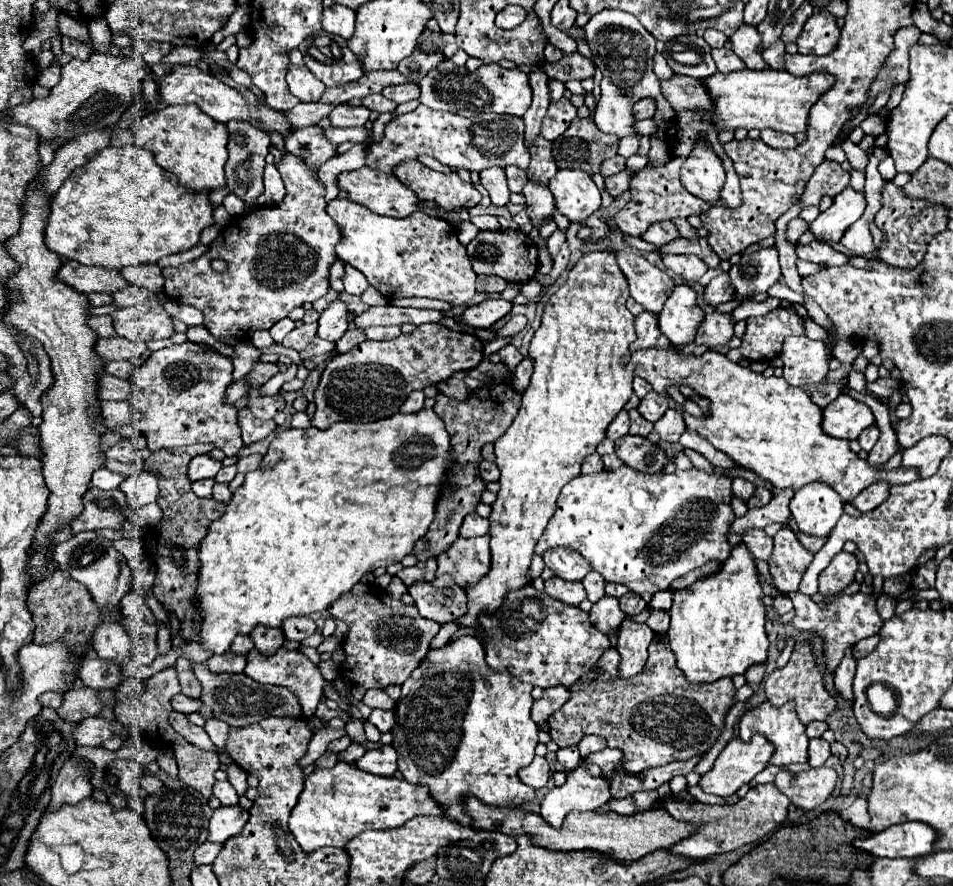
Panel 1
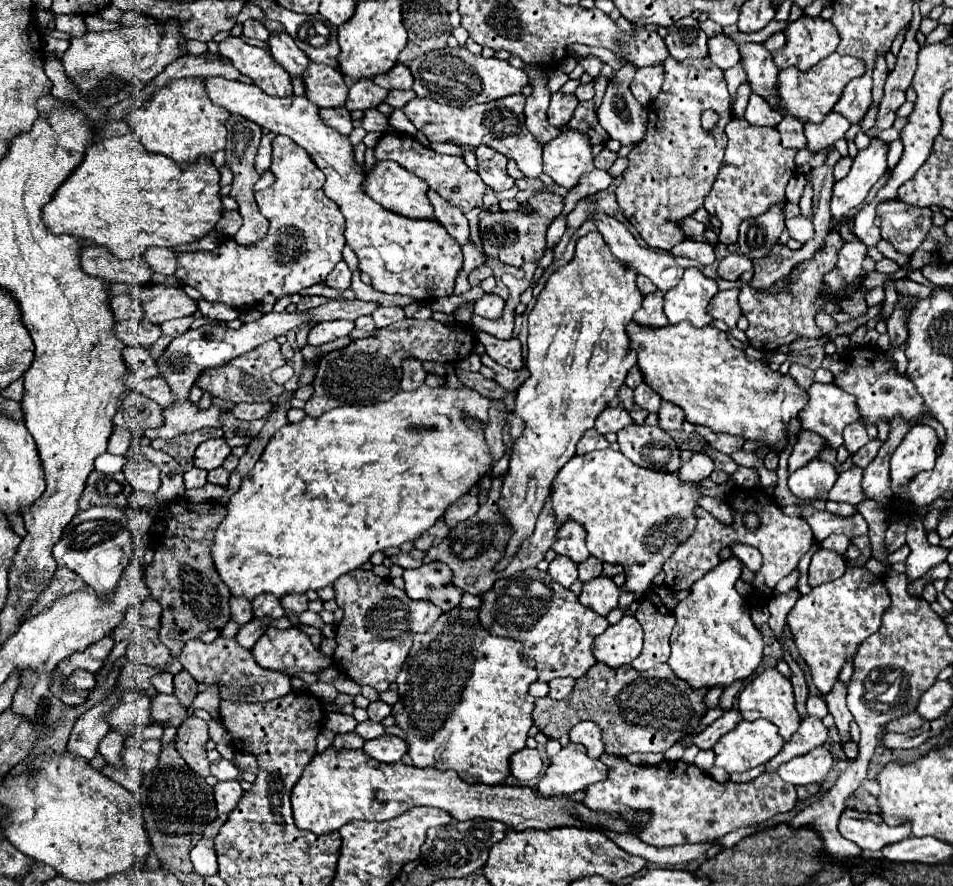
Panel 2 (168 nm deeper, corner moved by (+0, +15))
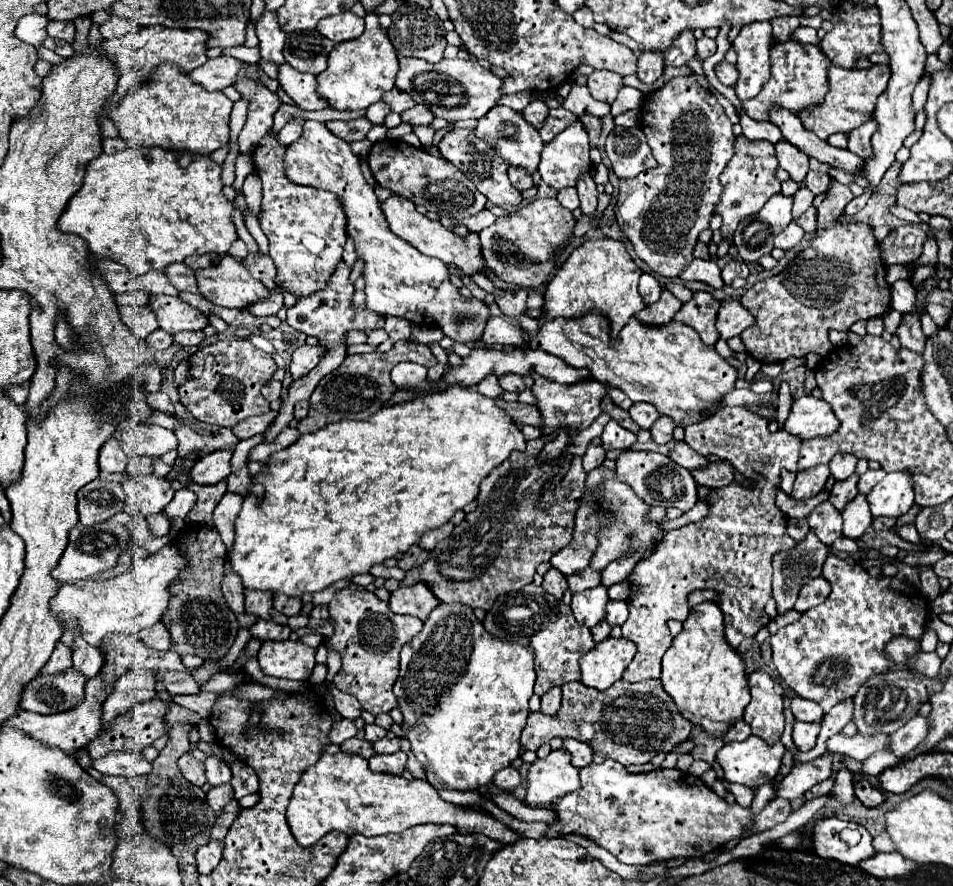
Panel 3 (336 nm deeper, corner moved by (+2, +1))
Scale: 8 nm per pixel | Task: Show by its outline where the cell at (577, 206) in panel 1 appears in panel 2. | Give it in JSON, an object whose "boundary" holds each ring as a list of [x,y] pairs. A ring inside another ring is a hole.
{"boundary":[[[568,126],[560,130],[562,134],[544,146],[544,172],[558,186],[572,190],[584,174],[594,170],[594,158],[584,134]]]}

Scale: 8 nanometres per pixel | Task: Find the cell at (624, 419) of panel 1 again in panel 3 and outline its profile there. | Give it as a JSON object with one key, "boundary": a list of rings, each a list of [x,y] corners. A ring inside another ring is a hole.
{"boundary":[[[610,420],[610,422],[606,424],[606,428],[604,428],[604,432],[602,432],[600,438],[602,438],[604,450],[614,450],[614,448],[624,450],[624,448],[628,448],[630,444],[636,442],[636,434],[624,430],[624,428],[618,426],[618,422],[614,422],[614,420]]]}

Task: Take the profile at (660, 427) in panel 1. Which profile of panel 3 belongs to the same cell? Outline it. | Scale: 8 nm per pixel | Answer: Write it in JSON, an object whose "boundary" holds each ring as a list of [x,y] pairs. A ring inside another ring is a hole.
{"boundary":[[[660,416],[652,428],[650,428],[650,434],[652,434],[652,440],[658,442],[658,444],[666,444],[672,440],[672,430],[676,428],[674,420],[672,418],[666,418],[666,416]]]}

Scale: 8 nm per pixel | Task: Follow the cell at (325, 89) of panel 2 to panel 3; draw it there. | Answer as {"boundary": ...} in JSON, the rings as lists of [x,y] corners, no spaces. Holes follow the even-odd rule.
{"boundary":[[[280,64],[278,66],[278,84],[302,110],[328,108],[326,102],[322,102],[322,98],[318,98],[318,94],[316,94],[316,76],[312,76],[312,74],[302,74],[288,64]]]}

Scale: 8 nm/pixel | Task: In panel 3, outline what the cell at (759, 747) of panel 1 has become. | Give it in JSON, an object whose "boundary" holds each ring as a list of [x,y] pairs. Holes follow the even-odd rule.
{"boundary":[[[750,736],[744,742],[726,742],[718,750],[716,760],[728,782],[758,788],[778,774],[784,752],[782,742],[770,746],[762,738]]]}

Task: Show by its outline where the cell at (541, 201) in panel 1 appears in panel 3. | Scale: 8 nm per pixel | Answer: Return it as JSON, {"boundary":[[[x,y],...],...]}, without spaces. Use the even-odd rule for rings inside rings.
{"boundary":[[[494,106],[494,110],[490,110],[490,114],[486,114],[484,118],[478,120],[476,134],[478,134],[478,138],[486,138],[496,148],[498,156],[506,158],[506,162],[510,162],[510,166],[524,166],[530,174],[534,170],[538,170],[544,142],[542,142],[538,130],[534,126],[530,126],[520,112],[506,108],[506,106]]]}

